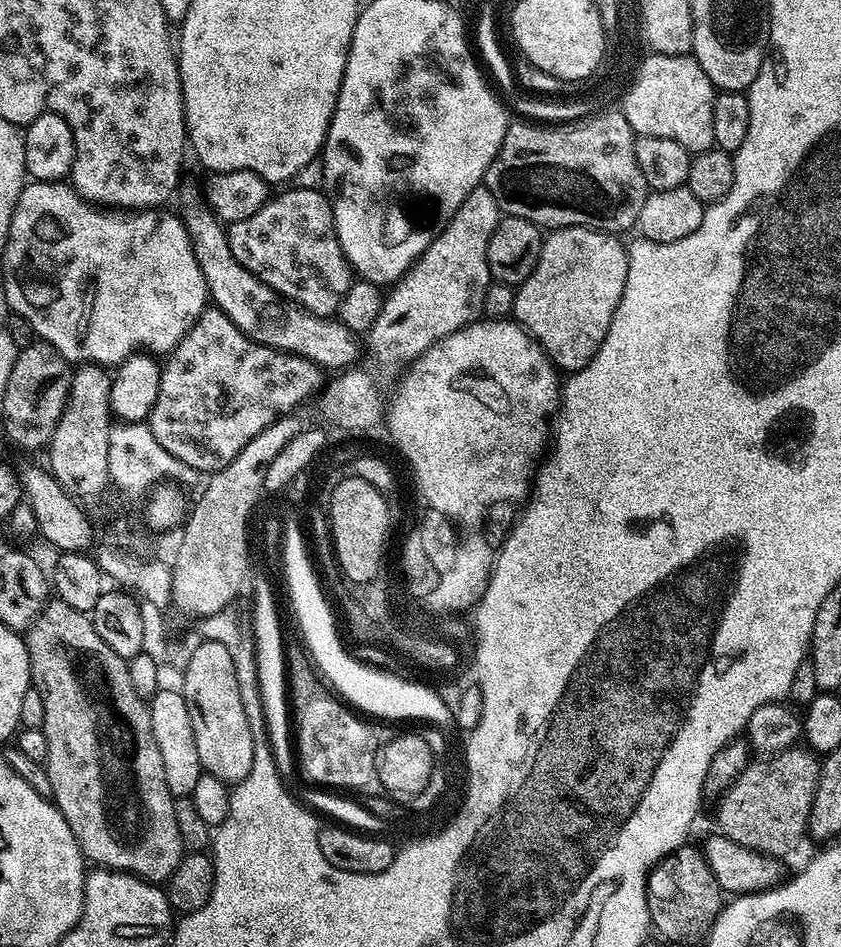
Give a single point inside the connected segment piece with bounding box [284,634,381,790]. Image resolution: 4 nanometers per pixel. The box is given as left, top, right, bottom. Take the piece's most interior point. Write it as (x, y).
(335, 747)

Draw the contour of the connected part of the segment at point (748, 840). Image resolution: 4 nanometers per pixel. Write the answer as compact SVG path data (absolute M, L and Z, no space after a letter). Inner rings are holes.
M804 746L785 748L773 755L769 760L753 759L746 771L725 789L718 800L720 805L716 808L716 820L720 823L719 831L734 842L760 852L763 856L784 858L791 848L799 846L803 836L809 835L812 808L815 806L816 792L820 788L822 760L816 752Z

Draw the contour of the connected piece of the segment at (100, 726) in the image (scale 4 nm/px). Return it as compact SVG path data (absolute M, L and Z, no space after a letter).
M58 598L49 599L45 604L39 618L35 620L31 628L26 632L28 657L32 667L32 684L42 694L42 706L44 707L44 733L46 734L46 746L48 747L48 777L52 787L51 799L57 810L66 818L70 830L80 847L85 861L101 868L107 868L114 872L127 872L129 876L139 876L149 884L163 885L172 877L174 870L180 865L180 859L186 854L182 834L178 832L178 817L174 814L176 800L173 797L170 786L166 786L166 766L162 766L162 754L158 750L158 742L154 742L154 726L148 713L149 705L145 697L134 690L130 683L130 670L128 660L125 657L114 654L106 642L98 634L98 630L92 624L92 617L87 612L74 610L74 606L66 606Z

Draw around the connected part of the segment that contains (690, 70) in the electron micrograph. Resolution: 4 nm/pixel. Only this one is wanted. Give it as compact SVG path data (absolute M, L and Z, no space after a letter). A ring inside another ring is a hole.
M648 54L639 61L638 71L623 93L622 111L637 136L674 138L674 142L695 154L714 145L716 94L717 89L695 56Z

